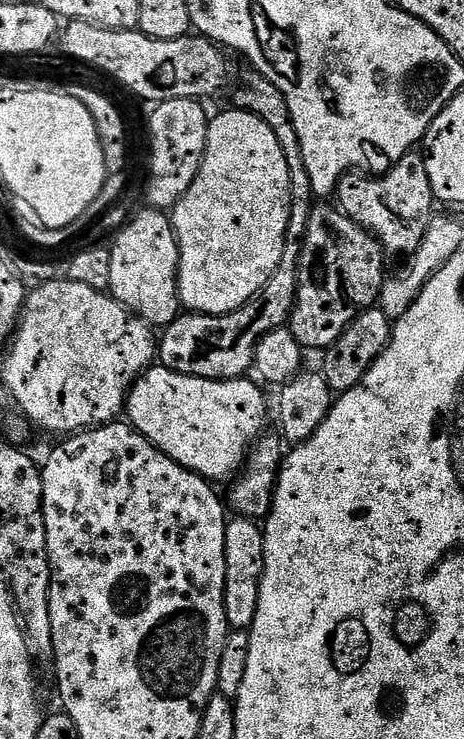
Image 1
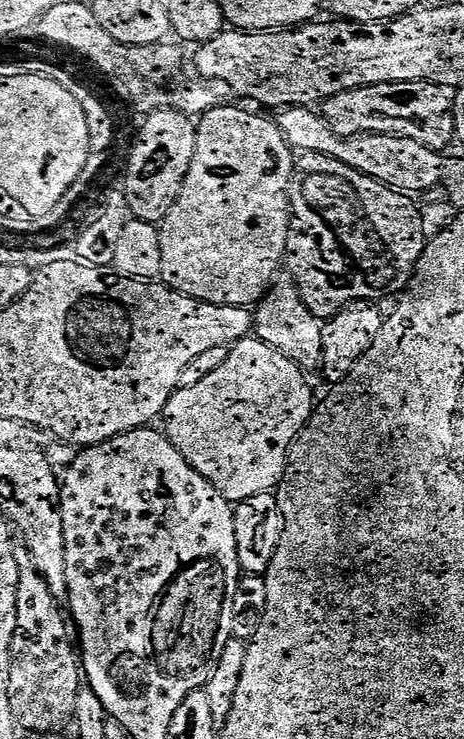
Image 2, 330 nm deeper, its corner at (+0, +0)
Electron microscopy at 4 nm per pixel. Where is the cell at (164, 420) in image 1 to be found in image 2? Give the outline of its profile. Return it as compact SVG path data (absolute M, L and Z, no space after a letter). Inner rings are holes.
M245 338L238 341L237 344L231 345L227 349L226 355L228 357L213 372L206 373L201 380L196 380L193 384L186 385L187 383L185 383L173 391L162 413L162 421L164 420L162 431L176 447L178 454L182 454L182 458L186 458L186 462L194 470L198 470L198 474L202 474L202 478L209 480L228 501L239 502L246 498L271 493L279 485L284 474L284 465L288 460L288 453L292 445L296 443L296 437L300 435L300 431L304 429L304 425L313 414L314 399L312 400L312 388L308 385L307 378L304 377L307 376L305 369L299 368L294 361L286 358L286 354L278 354L278 350L274 350L274 346L266 346L266 342L255 338Z

